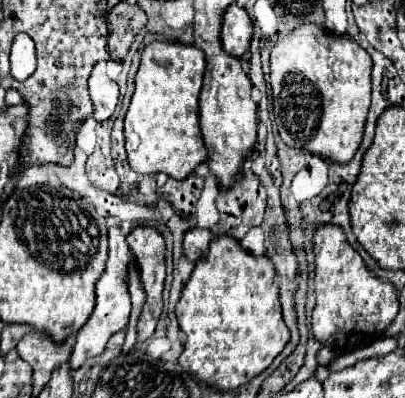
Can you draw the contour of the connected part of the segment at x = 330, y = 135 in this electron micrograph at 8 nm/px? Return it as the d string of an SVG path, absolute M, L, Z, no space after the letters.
M302 25L290 35L284 35L270 53L270 85L274 95L274 119L280 139L288 147L310 151L322 159L330 159L334 163L350 163L364 137L364 123L370 109L370 71L370 55L346 35L336 37L316 25Z

